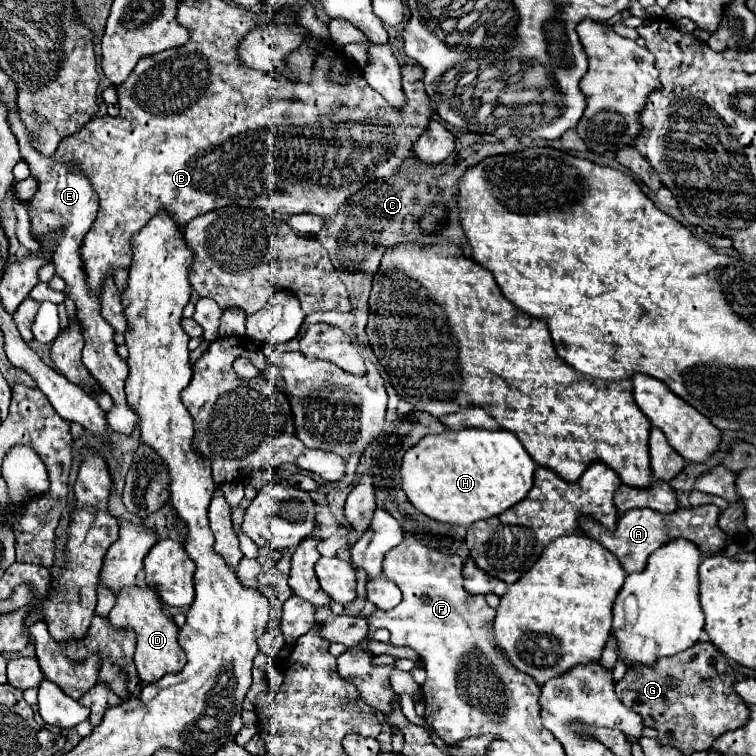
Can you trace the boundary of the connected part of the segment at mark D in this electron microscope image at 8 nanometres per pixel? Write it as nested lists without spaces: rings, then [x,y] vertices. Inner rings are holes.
[[[152,585],[124,587],[124,591],[120,591],[120,595],[116,595],[116,605],[112,607],[108,619],[116,627],[132,627],[136,631],[134,663],[138,669],[138,677],[144,683],[158,681],[162,675],[178,673],[184,667],[186,655],[184,655],[182,647],[178,647],[180,645],[178,627],[170,617],[166,617],[164,603],[160,601],[160,597],[156,595],[156,589],[152,589]]]

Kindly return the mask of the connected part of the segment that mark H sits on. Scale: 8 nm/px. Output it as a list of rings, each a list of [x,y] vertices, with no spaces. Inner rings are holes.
[[[466,427],[464,431],[442,431],[438,435],[422,437],[416,445],[412,445],[402,459],[400,475],[402,487],[408,495],[408,501],[430,519],[464,525],[470,527],[480,519],[490,519],[500,515],[502,511],[514,507],[522,501],[532,489],[532,475],[536,463],[524,449],[524,445],[516,439],[516,435],[498,429],[498,431],[476,431],[476,427]]]

